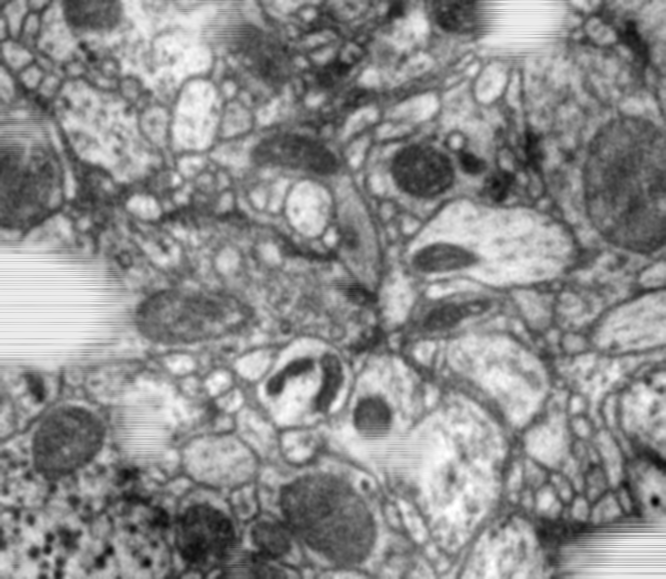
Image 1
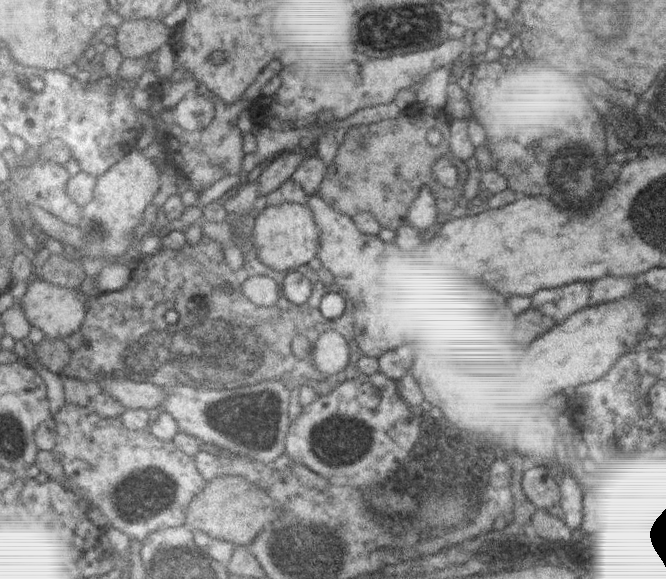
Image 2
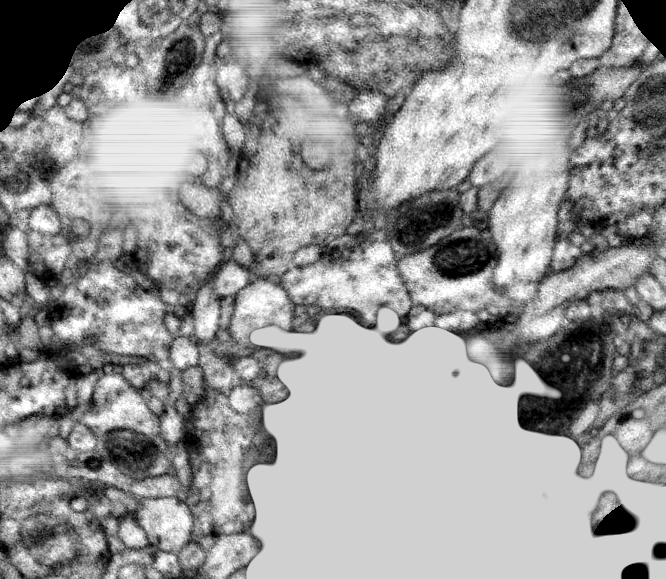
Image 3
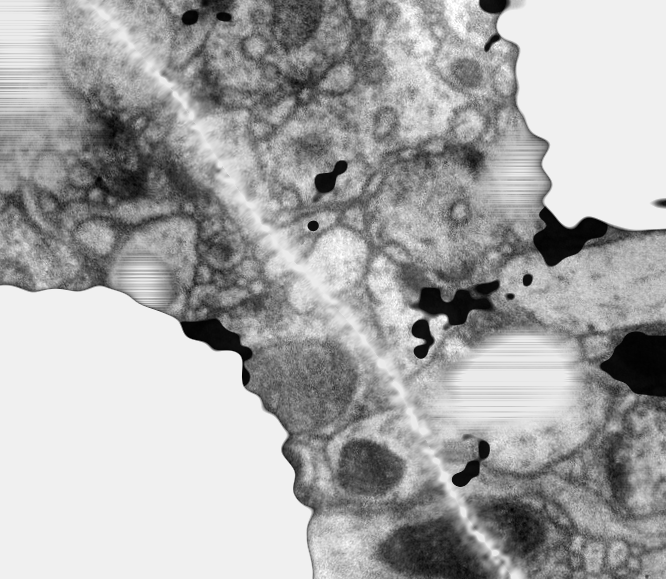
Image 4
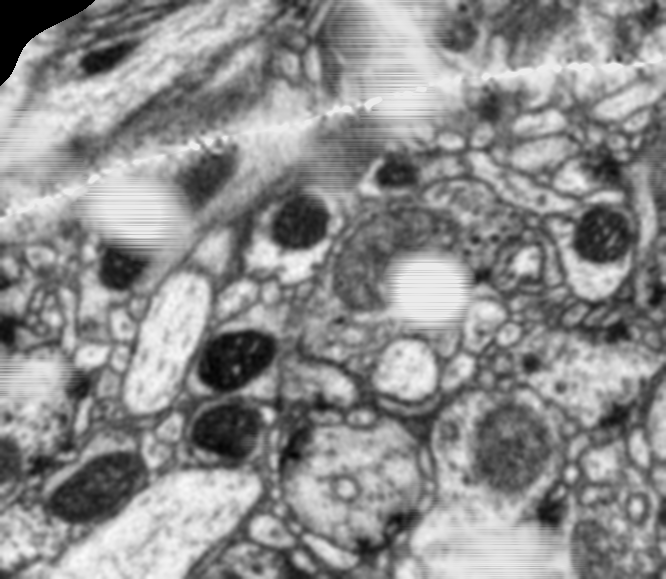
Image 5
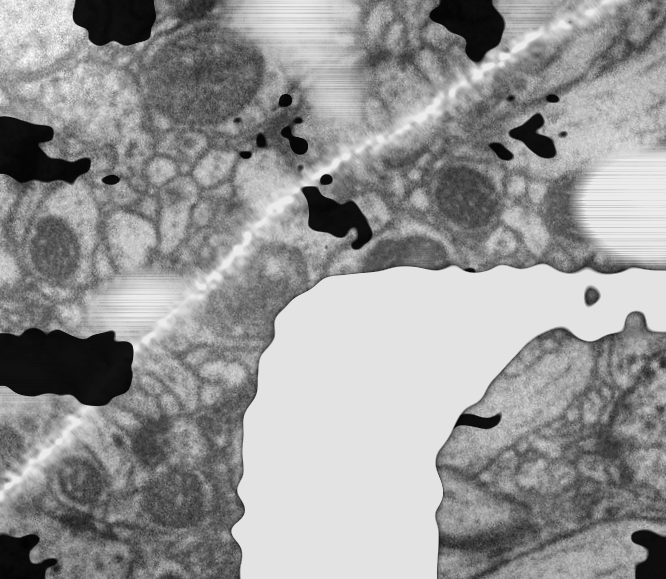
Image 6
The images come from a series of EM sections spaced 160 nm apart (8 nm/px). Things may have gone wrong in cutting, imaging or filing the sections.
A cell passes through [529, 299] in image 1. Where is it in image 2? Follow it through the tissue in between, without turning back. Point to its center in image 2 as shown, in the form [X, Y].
[531, 325]

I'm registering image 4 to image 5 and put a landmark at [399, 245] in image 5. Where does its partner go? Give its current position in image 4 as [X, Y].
[289, 388]

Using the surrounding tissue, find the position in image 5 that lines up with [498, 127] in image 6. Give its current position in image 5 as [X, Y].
[226, 509]

